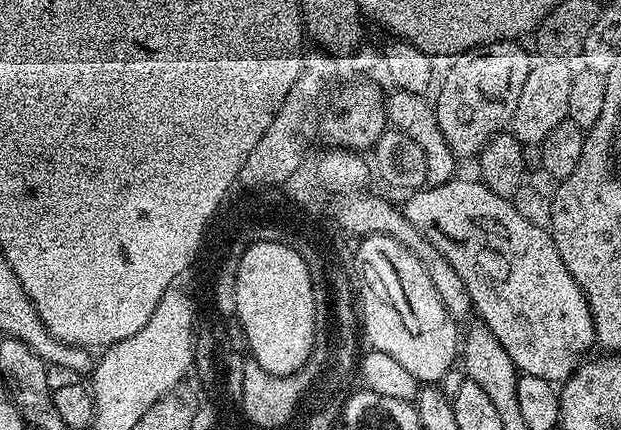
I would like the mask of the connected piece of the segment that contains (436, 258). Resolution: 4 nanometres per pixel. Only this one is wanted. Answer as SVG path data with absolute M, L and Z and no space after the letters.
M361 193L357 199L344 203L344 209L340 214L341 220L346 220L344 229L351 235L357 235L359 238L385 235L395 239L395 243L407 247L407 251L411 251L411 255L415 255L415 259L423 263L423 271L431 275L431 283L435 283L435 291L439 291L439 299L443 299L443 307L447 307L454 321L464 322L464 317L474 312L471 295L462 277L456 273L455 267L451 267L451 263L447 263L447 259L443 259L443 255L439 255L439 251L435 251L435 247L431 247L431 243L427 243L427 239L423 239L423 235L419 235L415 227L411 227L411 223L398 206L396 209L391 202L381 197L367 197L367 194Z

